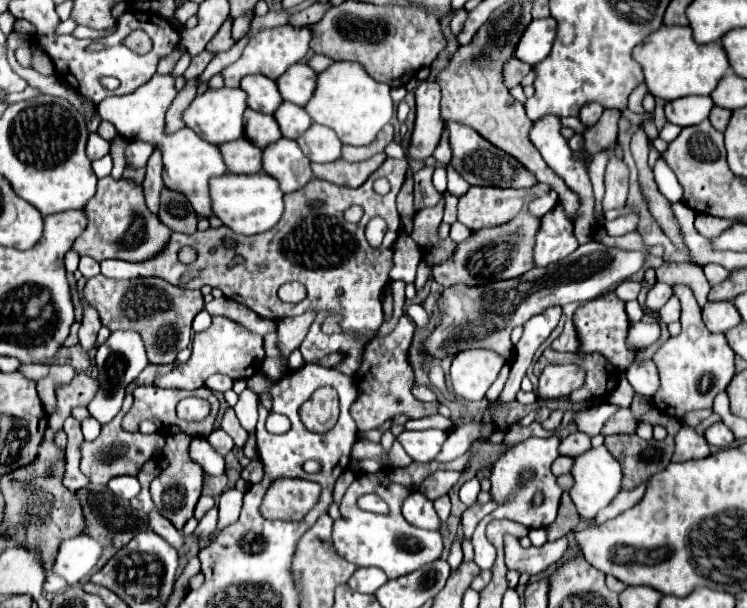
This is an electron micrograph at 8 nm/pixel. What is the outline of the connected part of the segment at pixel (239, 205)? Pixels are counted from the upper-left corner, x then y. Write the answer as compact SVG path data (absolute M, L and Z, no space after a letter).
M224 174L210 180L210 198L212 198L212 212L222 220L224 226L232 228L236 234L254 236L274 228L284 212L282 190L278 182L264 174Z

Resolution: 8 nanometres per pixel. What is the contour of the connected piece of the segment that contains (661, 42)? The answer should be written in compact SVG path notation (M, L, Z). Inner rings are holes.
M660 26L632 50L632 58L640 64L650 94L666 102L692 94L708 96L730 68L724 48L718 42L696 44L690 26Z

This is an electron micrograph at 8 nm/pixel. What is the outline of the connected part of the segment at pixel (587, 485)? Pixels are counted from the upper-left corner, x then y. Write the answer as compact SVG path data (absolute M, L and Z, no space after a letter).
M600 446L600 448L590 448L590 450L584 452L582 456L576 456L570 474L572 474L572 478L574 478L574 486L572 486L572 490L570 490L570 498L572 498L572 502L576 504L578 514L580 514L584 520L588 520L588 522L592 522L594 516L596 516L602 508L606 508L606 506L612 502L612 498L620 492L622 468L620 468L618 460L612 458L612 454L610 454L604 446Z

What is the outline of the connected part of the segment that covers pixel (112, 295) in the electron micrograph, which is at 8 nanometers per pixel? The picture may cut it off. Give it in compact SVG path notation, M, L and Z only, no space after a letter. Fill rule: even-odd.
M102 274L90 278L84 286L84 298L98 310L102 326L114 330L134 330L144 340L148 362L166 366L176 360L176 354L190 344L192 320L204 308L200 290L172 286L162 278L112 280Z

